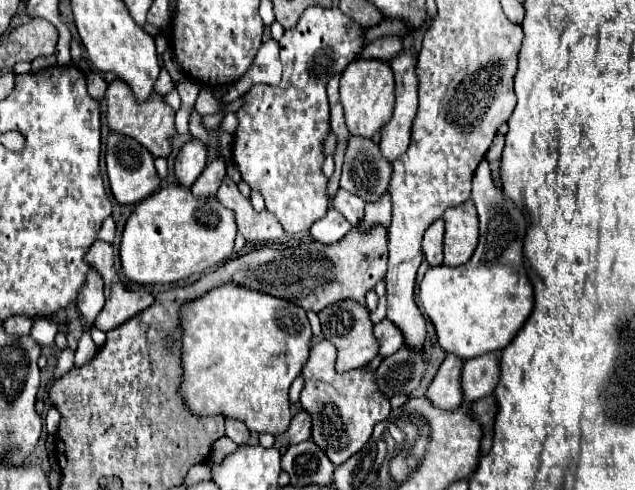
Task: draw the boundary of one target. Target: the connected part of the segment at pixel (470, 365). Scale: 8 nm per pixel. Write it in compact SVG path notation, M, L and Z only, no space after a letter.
M486 353L484 357L472 357L464 363L462 391L466 401L478 401L488 393L494 393L500 379L500 353Z

